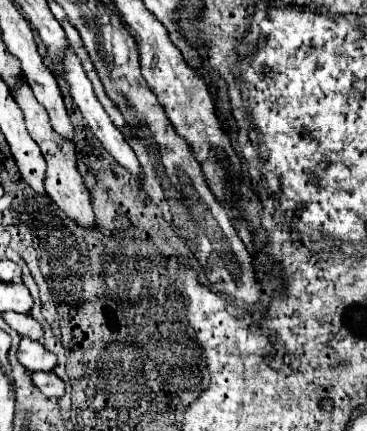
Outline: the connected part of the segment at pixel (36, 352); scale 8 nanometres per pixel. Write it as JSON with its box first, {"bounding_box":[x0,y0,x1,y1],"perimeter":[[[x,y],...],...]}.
{"bounding_box":[16,338,56,372],"perimeter":[[[28,338],[20,340],[16,358],[28,372],[50,372],[56,366],[56,356],[50,354],[40,342]]]}

